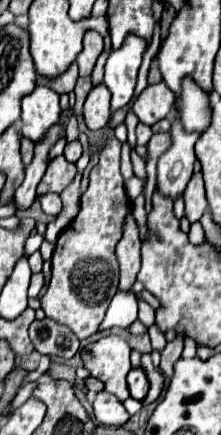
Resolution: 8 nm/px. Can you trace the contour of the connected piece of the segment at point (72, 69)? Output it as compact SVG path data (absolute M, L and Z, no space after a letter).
M76 62L72 63L68 70L55 79L46 79L42 76L37 76L37 85L45 85L56 91L59 95L66 93L69 94L74 91L76 81L79 77L78 66Z

